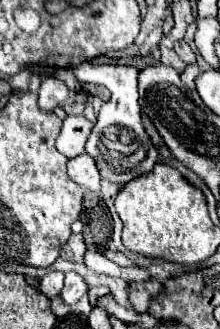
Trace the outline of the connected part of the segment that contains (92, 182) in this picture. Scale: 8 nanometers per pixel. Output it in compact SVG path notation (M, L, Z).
M80 154L68 162L68 176L76 184L80 184L92 192L96 192L100 186L100 172L96 168L94 158L88 154Z

